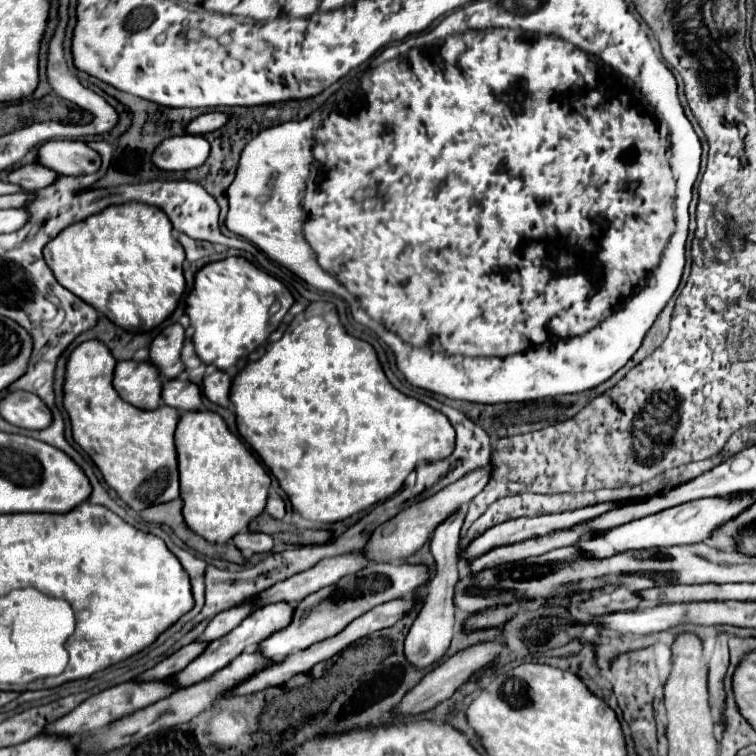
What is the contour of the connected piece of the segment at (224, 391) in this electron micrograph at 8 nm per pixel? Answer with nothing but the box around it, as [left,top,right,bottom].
[203,370,233,408]

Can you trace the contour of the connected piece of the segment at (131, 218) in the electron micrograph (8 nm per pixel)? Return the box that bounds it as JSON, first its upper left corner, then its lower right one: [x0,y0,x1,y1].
[43,202,185,332]

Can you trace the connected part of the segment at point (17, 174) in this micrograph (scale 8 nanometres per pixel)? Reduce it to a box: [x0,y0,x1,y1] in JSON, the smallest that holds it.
[7,164,59,192]

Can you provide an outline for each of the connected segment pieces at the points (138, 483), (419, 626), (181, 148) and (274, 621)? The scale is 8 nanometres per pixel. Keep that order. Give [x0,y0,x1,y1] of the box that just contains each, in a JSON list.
[[65,340,179,512],[405,508,465,668],[153,134,209,170],[173,602,293,688]]

